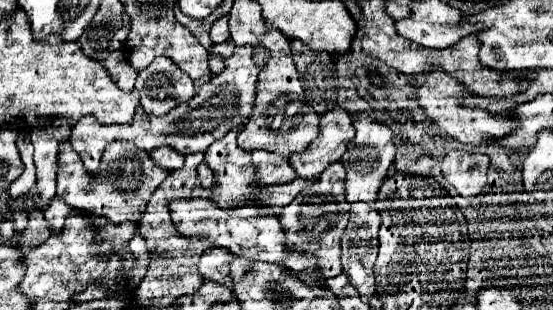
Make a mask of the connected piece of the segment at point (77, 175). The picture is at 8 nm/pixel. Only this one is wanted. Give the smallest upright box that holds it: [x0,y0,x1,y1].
[57,142,167,224]

